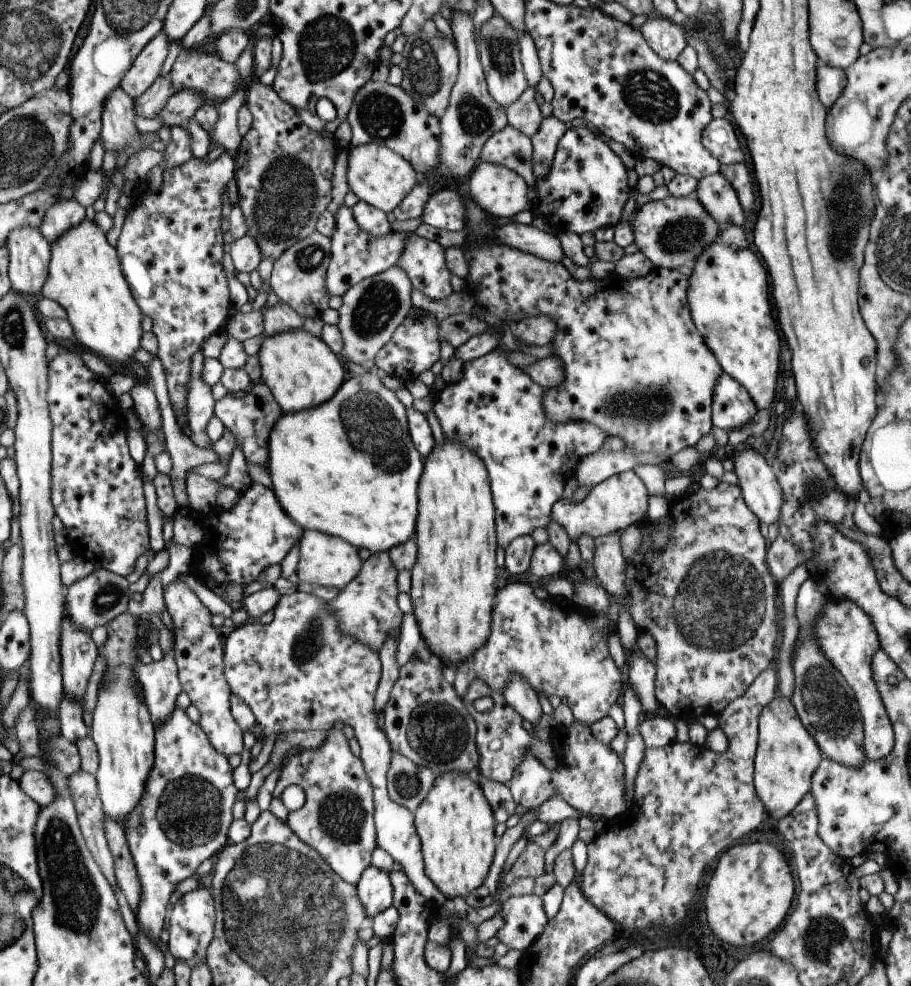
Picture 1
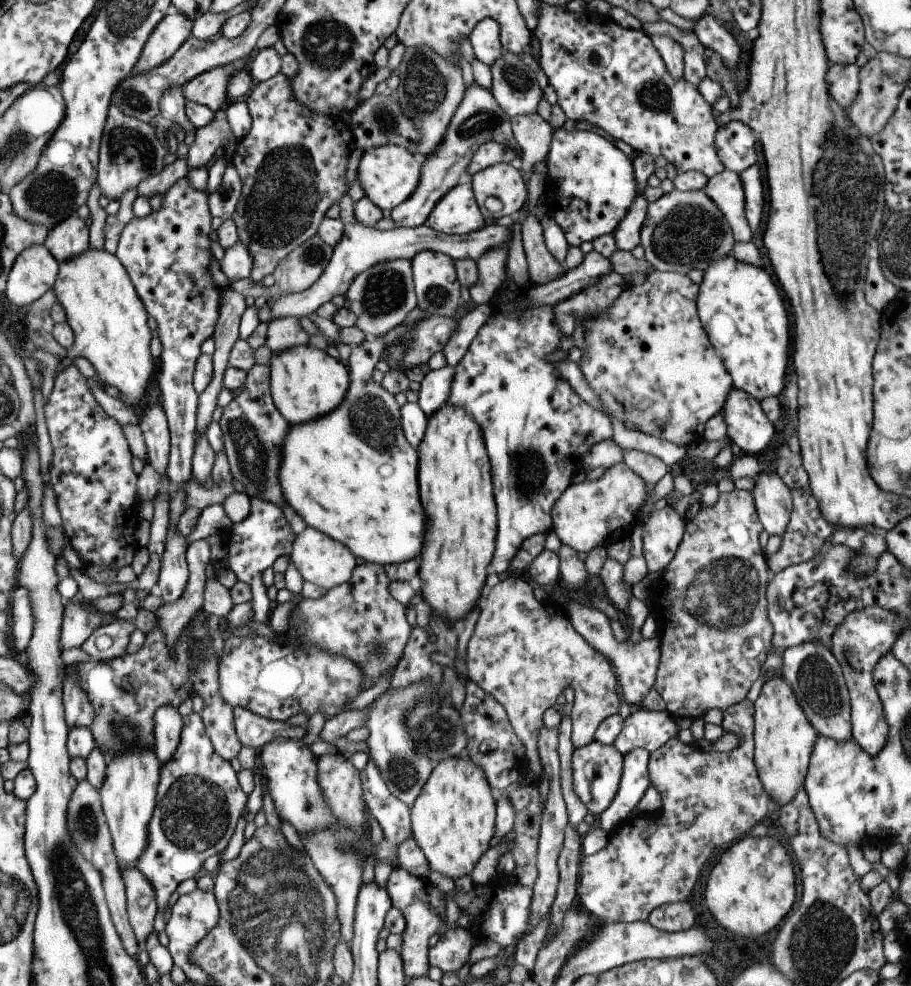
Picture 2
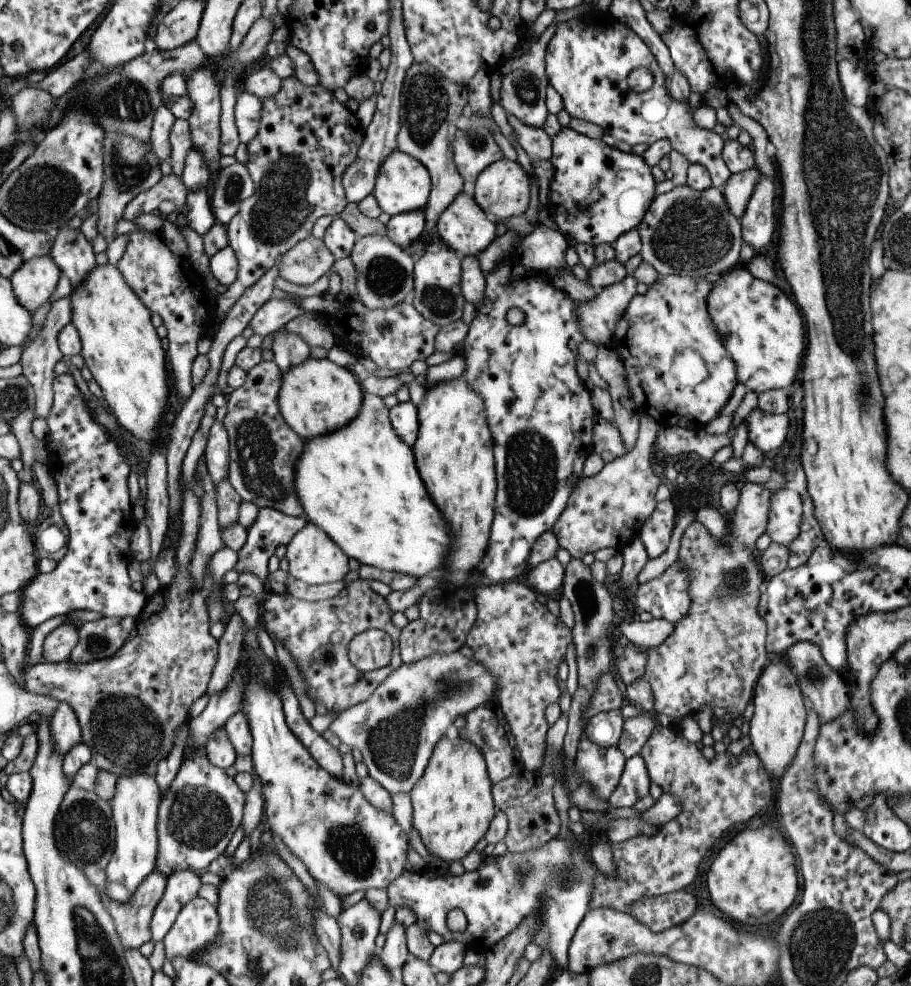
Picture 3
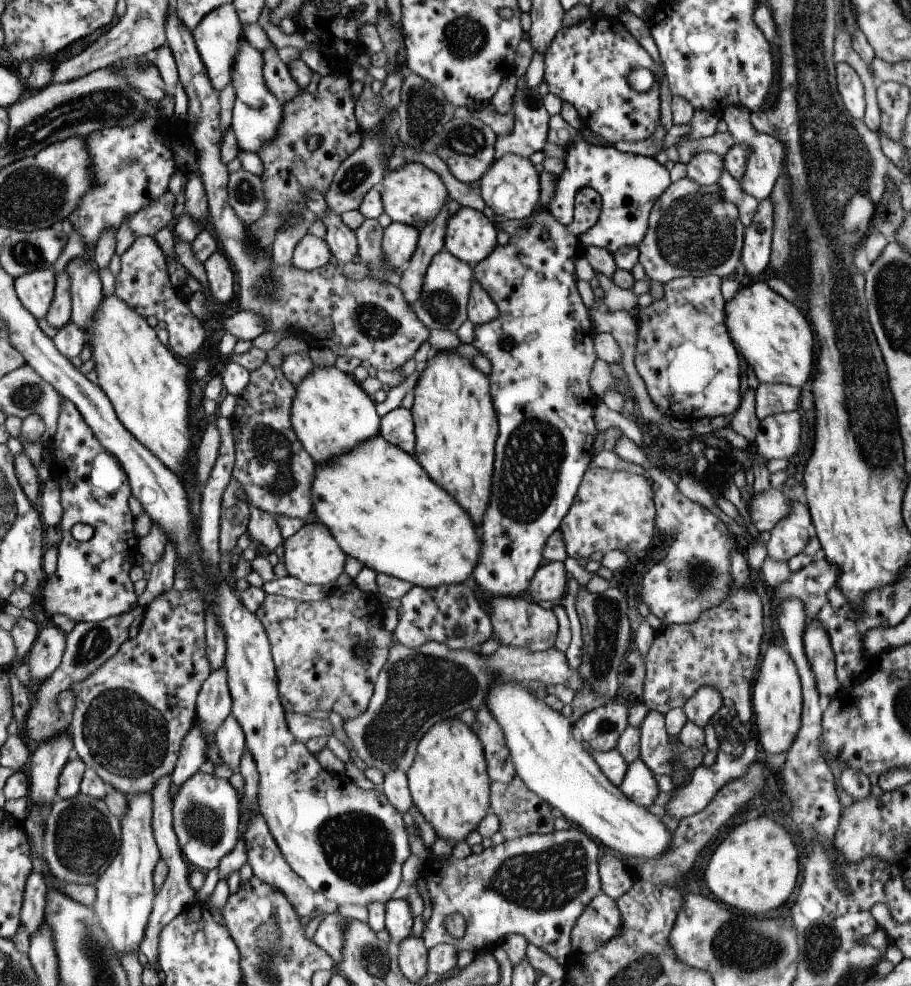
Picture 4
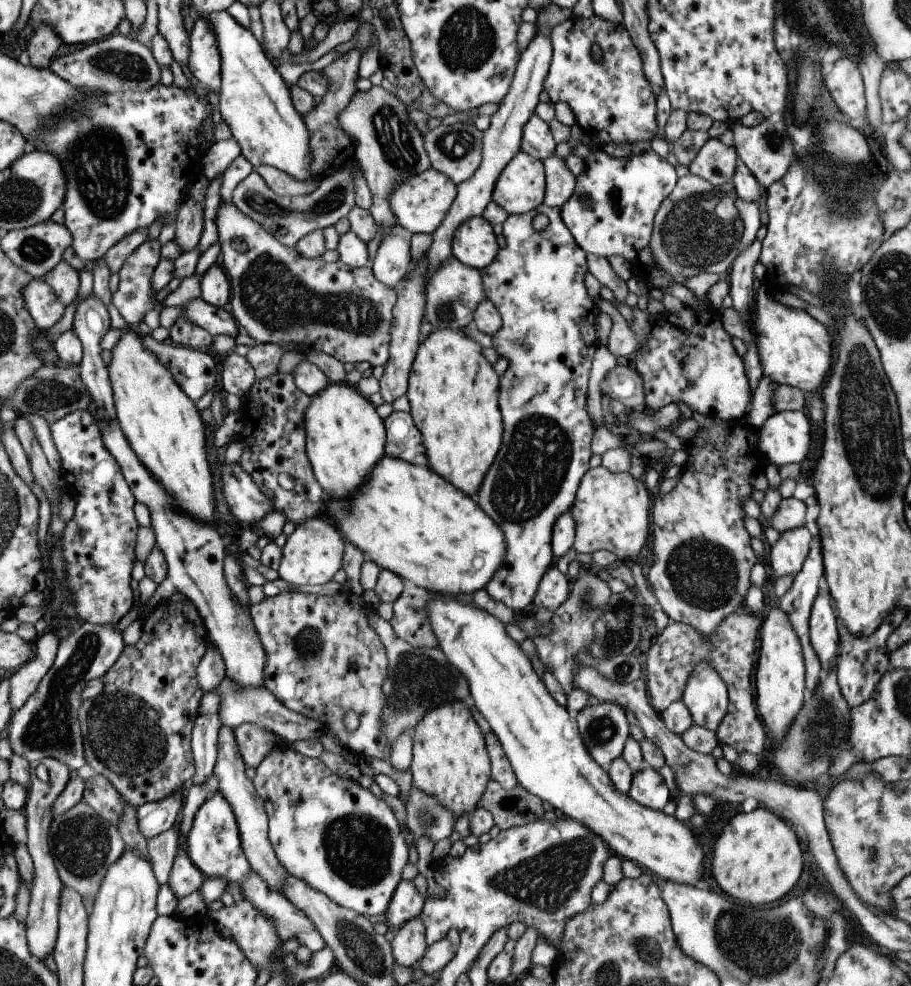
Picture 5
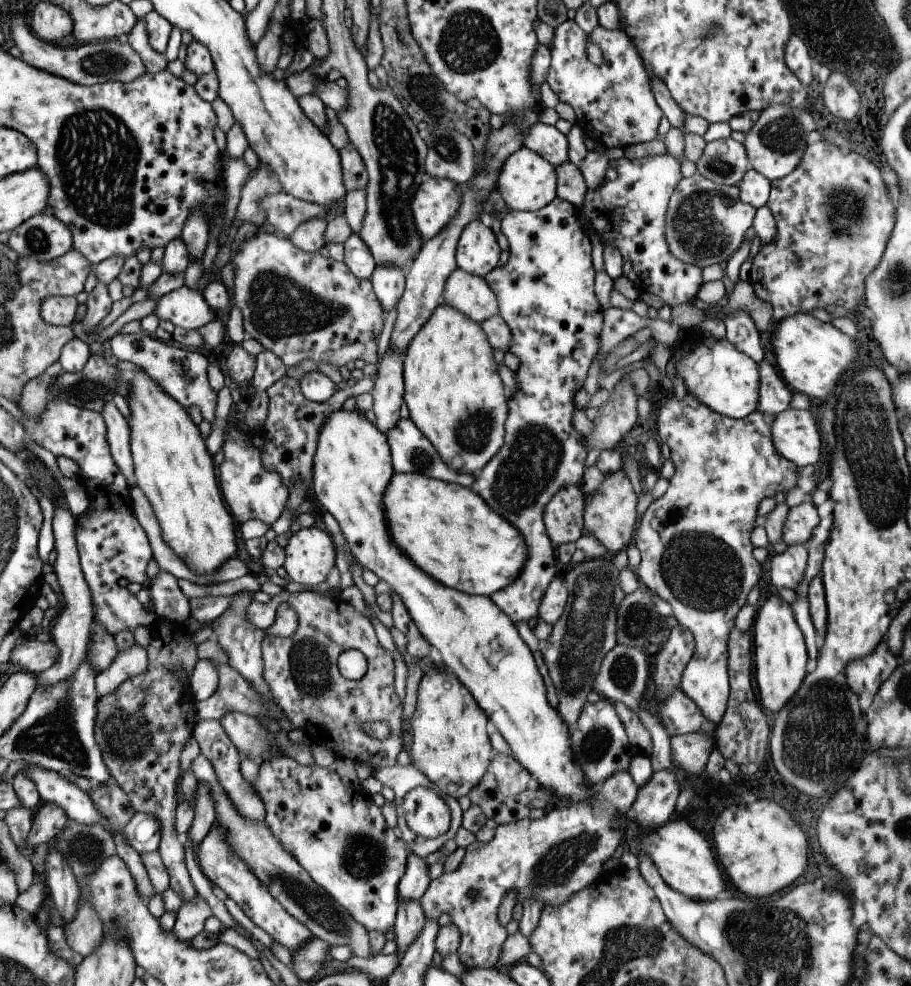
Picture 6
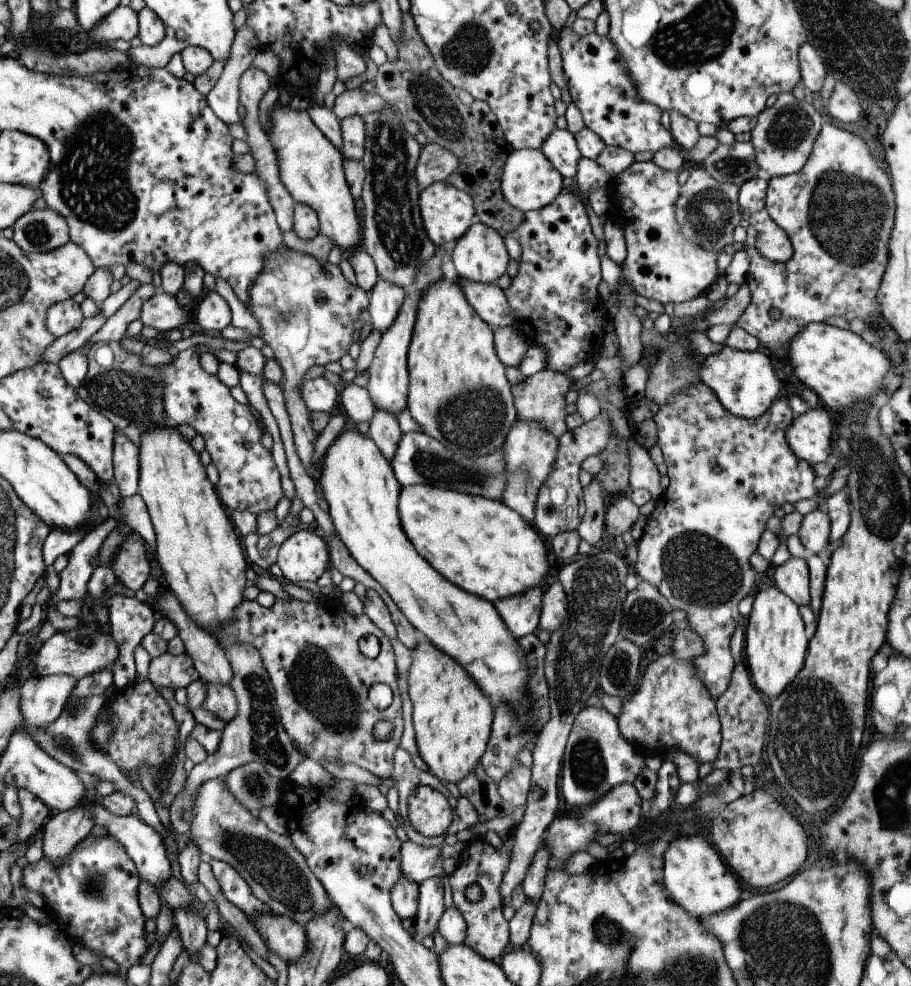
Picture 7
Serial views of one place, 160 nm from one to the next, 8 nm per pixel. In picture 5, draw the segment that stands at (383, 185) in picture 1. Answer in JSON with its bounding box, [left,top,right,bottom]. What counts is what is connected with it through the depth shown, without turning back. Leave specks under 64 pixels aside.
[389,168,456,235]

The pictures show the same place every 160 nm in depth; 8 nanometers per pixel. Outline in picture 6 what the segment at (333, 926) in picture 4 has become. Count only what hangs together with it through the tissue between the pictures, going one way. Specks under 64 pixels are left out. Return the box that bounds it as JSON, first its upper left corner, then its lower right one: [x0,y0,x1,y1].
[195,822,311,951]

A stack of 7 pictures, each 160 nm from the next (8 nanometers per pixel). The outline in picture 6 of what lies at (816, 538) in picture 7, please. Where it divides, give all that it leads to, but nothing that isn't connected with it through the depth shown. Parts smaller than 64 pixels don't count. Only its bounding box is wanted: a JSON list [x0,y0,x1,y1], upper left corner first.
[782,501,819,546]

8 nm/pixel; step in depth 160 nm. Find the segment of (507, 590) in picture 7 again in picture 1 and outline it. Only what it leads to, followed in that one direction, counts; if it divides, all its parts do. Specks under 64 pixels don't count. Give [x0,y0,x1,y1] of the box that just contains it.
[266,372,424,554]

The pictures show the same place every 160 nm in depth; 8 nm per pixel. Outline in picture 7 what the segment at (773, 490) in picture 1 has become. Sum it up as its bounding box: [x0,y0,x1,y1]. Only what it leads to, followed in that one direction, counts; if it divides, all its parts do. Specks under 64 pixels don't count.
[772,555,808,606]

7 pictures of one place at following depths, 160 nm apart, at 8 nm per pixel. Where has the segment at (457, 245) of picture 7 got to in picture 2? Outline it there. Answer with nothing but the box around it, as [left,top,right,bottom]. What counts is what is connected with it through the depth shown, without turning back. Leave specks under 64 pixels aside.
[424,179,486,236]

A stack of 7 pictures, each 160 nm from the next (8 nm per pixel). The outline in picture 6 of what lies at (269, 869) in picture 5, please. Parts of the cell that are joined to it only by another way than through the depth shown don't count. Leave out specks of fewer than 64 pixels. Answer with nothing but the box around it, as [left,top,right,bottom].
[191,719,265,822]

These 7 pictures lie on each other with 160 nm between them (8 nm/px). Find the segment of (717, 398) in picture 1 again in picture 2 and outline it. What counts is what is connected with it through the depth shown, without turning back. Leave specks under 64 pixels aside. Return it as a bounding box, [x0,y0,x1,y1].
[720,389,775,456]

